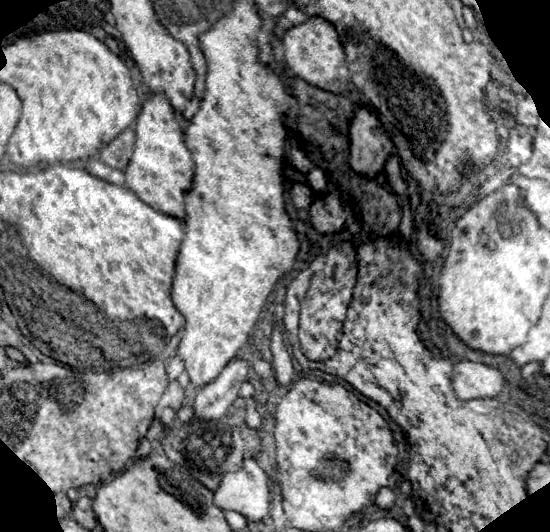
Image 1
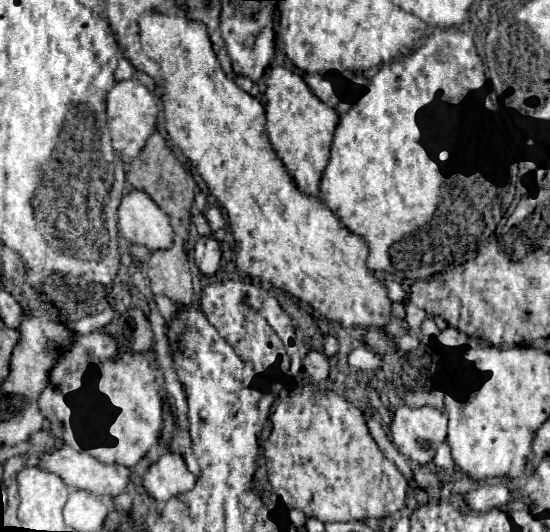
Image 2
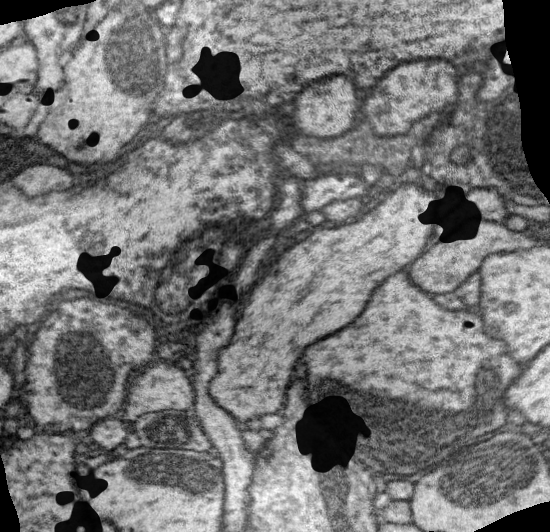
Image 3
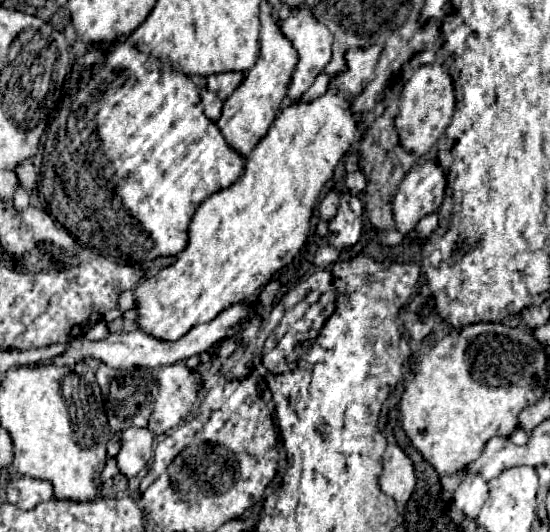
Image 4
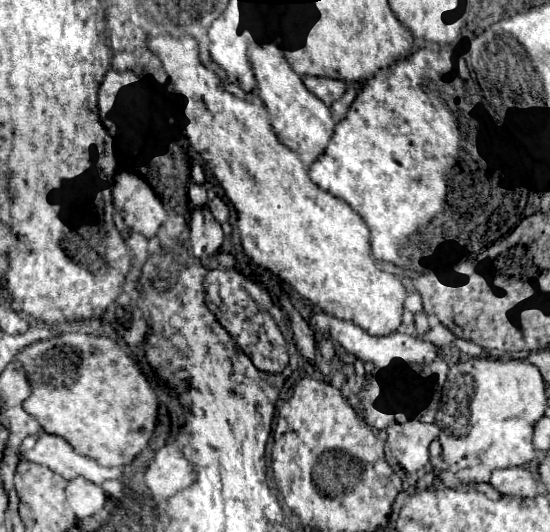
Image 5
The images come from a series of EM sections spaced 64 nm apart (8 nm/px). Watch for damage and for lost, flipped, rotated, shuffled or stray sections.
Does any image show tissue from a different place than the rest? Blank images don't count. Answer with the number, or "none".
none

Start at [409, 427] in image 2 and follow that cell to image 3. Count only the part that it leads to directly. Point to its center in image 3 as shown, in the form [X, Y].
[109, 433]

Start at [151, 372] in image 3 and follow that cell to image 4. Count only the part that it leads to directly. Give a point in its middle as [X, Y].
[178, 386]

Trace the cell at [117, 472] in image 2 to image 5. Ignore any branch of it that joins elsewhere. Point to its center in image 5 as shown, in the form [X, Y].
[53, 451]

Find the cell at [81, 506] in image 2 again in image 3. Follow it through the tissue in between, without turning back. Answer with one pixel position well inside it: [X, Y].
[19, 110]

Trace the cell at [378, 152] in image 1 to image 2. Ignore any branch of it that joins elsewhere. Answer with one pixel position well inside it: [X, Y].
[141, 221]

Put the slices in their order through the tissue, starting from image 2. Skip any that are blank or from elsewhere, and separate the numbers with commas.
2, 1, 5, 4, 3

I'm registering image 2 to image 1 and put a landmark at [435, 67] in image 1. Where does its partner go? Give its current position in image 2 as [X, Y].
[32, 196]

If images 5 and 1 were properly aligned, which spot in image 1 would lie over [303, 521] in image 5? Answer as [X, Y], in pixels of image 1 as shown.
[387, 482]

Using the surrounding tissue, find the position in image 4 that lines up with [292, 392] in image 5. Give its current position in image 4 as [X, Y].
[257, 392]

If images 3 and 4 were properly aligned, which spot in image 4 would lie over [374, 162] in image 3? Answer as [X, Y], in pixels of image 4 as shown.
[370, 161]

